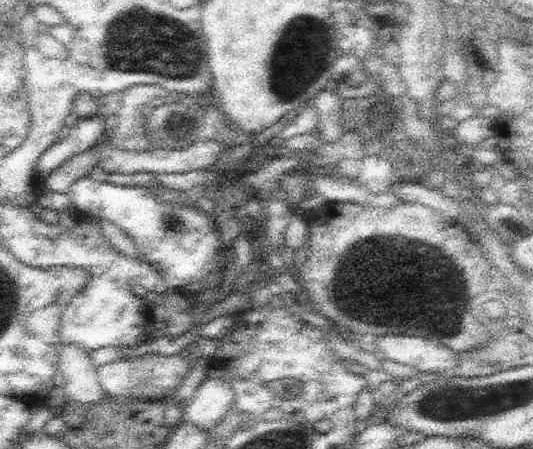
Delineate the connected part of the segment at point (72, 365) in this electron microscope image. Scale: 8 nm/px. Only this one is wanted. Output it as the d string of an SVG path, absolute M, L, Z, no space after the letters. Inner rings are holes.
M77 345L61 346L60 358L58 358L58 367L60 373L62 373L64 380L62 382L65 388L65 399L67 406L84 405L86 407L92 407L97 403L105 401L107 399L104 388L101 386L97 369L94 366L90 354L83 347Z

